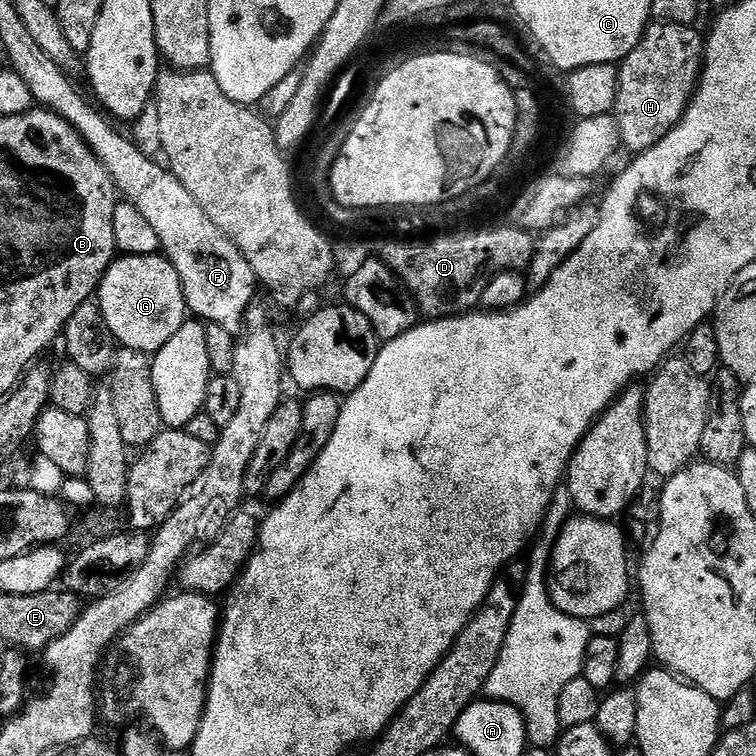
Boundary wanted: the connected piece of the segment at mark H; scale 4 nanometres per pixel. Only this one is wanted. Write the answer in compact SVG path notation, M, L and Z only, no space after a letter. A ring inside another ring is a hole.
M649 23L648 31L634 46L634 50L622 61L620 104L624 108L622 116L622 136L633 148L633 153L645 152L652 148L674 126L680 124L694 96L698 84L696 64L692 59L696 52L688 48L688 32L680 24Z

